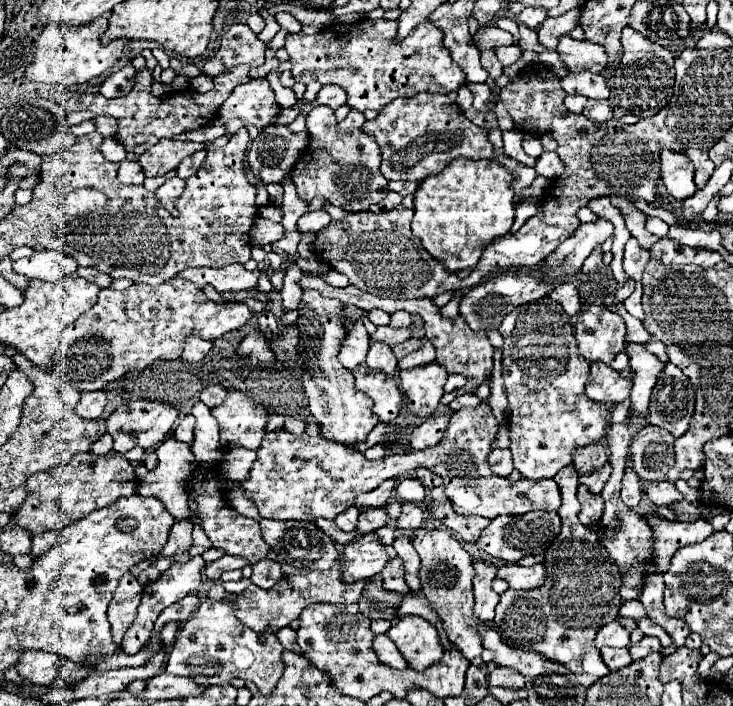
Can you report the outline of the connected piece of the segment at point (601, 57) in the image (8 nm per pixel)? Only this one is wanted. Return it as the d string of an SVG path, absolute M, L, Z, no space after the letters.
M568 35L560 37L557 52L564 65L574 73L580 71L602 73L602 69L608 63L608 55L604 47L598 47L596 43L590 41L574 41Z

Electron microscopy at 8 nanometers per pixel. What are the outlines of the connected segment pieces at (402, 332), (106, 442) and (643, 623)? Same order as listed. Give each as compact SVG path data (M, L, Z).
M378 327L374 335L370 335L370 343L376 343L376 341L382 341L386 345L396 345L396 343L402 343L410 337L410 329L392 329L392 327Z
M104 433L94 445L92 445L92 449L90 449L90 453L94 455L94 457L104 457L104 455L108 455L112 451L112 435L110 433Z
M640 619L640 621L638 621L638 627L640 627L640 631L642 631L644 635L654 635L654 637L658 637L660 643L662 643L662 647L668 647L668 645L672 643L672 637L670 637L660 625L656 625L652 619Z

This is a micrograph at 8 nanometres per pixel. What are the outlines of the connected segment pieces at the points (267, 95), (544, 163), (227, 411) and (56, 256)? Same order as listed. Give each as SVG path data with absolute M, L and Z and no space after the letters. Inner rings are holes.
M252 79L244 85L238 85L232 95L220 105L218 119L222 123L240 119L246 125L262 131L278 119L280 107L274 99L274 91L266 79Z
M544 151L536 159L534 169L536 169L536 173L540 173L544 177L550 177L550 179L554 179L554 177L558 177L558 175L564 173L564 165L562 165L562 161L558 159L558 155L554 151Z
M228 389L224 403L214 407L214 417L220 425L222 449L258 449L264 437L266 415L268 411L248 399L242 391Z
M52 249L34 251L30 257L14 261L14 271L18 275L24 275L28 279L46 279L46 281L58 281L62 277L70 277L77 271L78 263L62 253Z

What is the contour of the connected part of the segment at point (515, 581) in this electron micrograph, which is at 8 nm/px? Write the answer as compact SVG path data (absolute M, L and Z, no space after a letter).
M502 565L496 567L496 577L504 579L512 589L532 589L540 587L544 583L544 567L542 565L532 565L532 567L522 567L522 565Z

